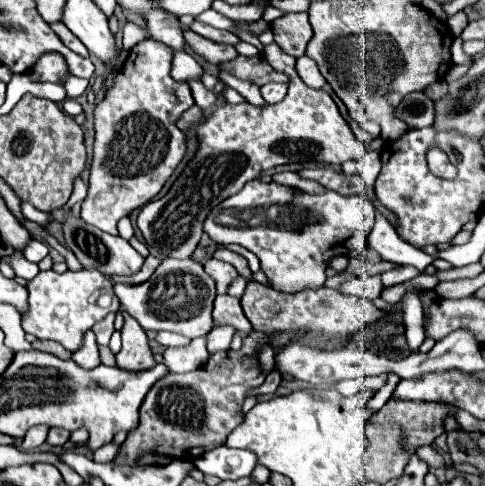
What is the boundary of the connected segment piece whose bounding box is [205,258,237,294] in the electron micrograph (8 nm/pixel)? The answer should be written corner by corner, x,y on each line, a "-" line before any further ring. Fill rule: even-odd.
211,258
205,264
205,272
217,282
217,294
225,294
229,282
233,280
233,276
237,276
237,272
235,272
235,268
231,264
215,260
215,258

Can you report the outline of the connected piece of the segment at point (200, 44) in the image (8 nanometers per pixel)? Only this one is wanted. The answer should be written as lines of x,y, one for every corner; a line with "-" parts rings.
191,30
185,32
185,42
187,42
197,54
201,54
207,62
211,62
211,64
223,64
223,62
229,62
229,60
233,60
233,58
239,56
233,46
229,46
229,44
219,44
219,42
211,42
211,40
207,40
207,38
191,32

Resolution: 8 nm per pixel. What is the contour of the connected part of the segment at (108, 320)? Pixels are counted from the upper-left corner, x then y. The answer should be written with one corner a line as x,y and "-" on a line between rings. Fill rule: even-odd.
107,314
101,322
97,322
97,324
93,326
97,344
103,344
103,346
109,344
109,338
111,338
111,334
113,334
113,322
115,322
115,314

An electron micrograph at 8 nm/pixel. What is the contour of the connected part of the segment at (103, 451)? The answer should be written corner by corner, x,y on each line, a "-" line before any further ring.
109,442
109,444
101,446
99,450
95,450
93,460
95,460
95,462
111,462
111,460
113,460
117,454
119,454
119,444

